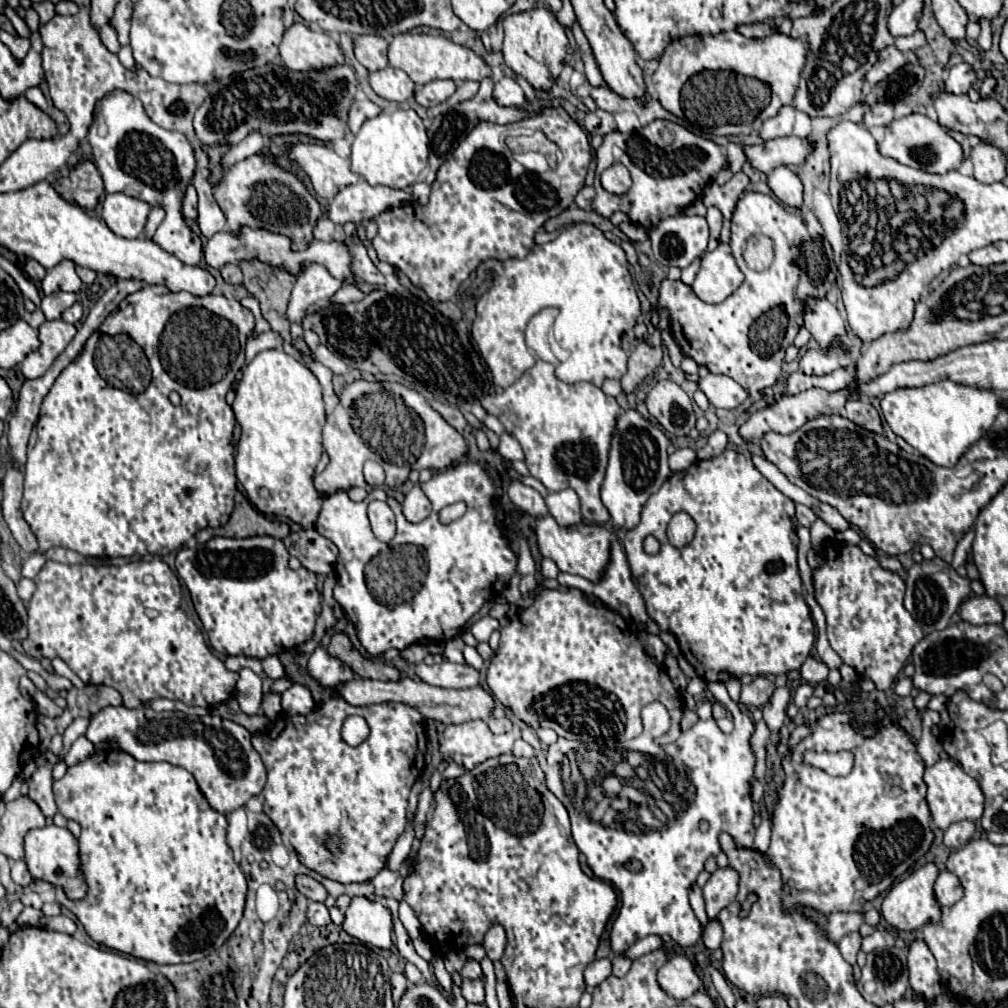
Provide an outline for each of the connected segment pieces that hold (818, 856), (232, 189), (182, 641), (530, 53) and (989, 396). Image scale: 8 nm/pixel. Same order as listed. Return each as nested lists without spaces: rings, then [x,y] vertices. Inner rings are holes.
[[[874,707],[874,709],[868,709],[864,713],[852,713],[852,711],[834,711],[834,713],[826,713],[822,717],[816,717],[814,721],[810,721],[810,725],[814,725],[814,733],[810,733],[810,737],[806,737],[806,741],[800,741],[792,751],[788,751],[788,755],[784,755],[782,759],[782,769],[784,769],[784,785],[780,787],[778,791],[778,799],[774,803],[774,809],[772,809],[772,841],[770,841],[770,847],[768,851],[764,853],[764,859],[768,861],[770,867],[776,867],[780,873],[782,873],[782,881],[784,881],[784,891],[782,891],[782,909],[784,913],[794,913],[794,911],[800,911],[800,909],[814,909],[816,913],[822,913],[822,915],[830,915],[830,913],[862,913],[864,915],[864,907],[868,901],[874,901],[880,893],[884,893],[886,889],[892,887],[892,883],[906,875],[908,871],[914,871],[916,863],[930,851],[932,843],[934,843],[934,827],[932,827],[932,817],[930,817],[930,809],[926,805],[926,783],[924,783],[924,759],[918,755],[916,751],[916,745],[912,741],[912,735],[908,731],[904,731],[888,713],[884,717],[878,717],[876,711],[880,707]],[[856,723],[860,723],[864,729],[866,727],[872,727],[874,733],[870,737],[864,737],[860,733],[860,729],[856,727]],[[804,751],[818,751],[818,753],[838,753],[838,751],[852,751],[854,753],[854,769],[850,775],[846,777],[830,777],[826,771],[822,769],[816,769],[816,767],[810,767],[810,765],[804,765],[802,763],[802,753]],[[926,835],[930,835],[930,847],[924,847],[924,841],[926,841]]]
[[[252,155],[230,167],[226,177],[214,187],[214,197],[224,211],[228,225],[238,231],[244,225],[264,227],[272,233],[284,233],[292,239],[292,249],[306,249],[312,241],[312,227],[322,215],[320,203],[288,171],[274,165],[270,157]]]
[[[46,561],[34,583],[36,593],[28,603],[28,637],[22,641],[30,657],[64,659],[84,683],[118,689],[128,709],[140,709],[160,697],[218,707],[234,695],[240,675],[210,653],[200,629],[186,613],[188,601],[180,581],[164,561],[130,561],[122,567]]]
[[[536,7],[520,15],[508,15],[504,19],[504,61],[516,75],[524,77],[534,89],[548,91],[560,77],[566,65],[566,45],[568,37],[564,27],[554,19],[554,13],[544,7]]]
[[[950,379],[920,389],[896,389],[882,397],[882,413],[890,429],[920,455],[942,467],[954,467],[960,455],[992,429],[998,413],[1004,409],[1006,405],[992,389],[968,387]]]

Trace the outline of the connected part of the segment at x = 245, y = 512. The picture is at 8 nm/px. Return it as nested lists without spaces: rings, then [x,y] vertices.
[[[238,493],[236,495],[236,507],[230,517],[230,521],[218,529],[202,529],[196,533],[196,543],[206,543],[212,537],[258,537],[258,535],[268,535],[276,539],[284,539],[288,535],[288,527],[282,523],[274,523],[266,519],[260,511],[256,511],[250,501]]]

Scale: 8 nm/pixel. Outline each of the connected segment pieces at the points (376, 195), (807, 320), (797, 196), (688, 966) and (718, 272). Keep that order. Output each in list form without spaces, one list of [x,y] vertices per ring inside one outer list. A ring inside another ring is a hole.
[[[364,179],[360,183],[348,185],[342,189],[328,207],[328,219],[332,219],[336,225],[344,225],[348,221],[362,223],[366,219],[374,219],[386,209],[408,205],[410,203],[408,191],[396,191],[390,187],[372,187]]]
[[[828,299],[808,301],[808,309],[804,313],[804,327],[812,333],[824,353],[840,335],[846,335],[844,325],[846,323],[840,317],[838,309]]]
[[[780,165],[768,175],[768,187],[772,193],[786,205],[790,207],[800,207],[802,205],[802,183],[798,175],[788,169],[786,165]]]
[[[676,955],[658,971],[658,983],[668,995],[684,1001],[694,991],[698,991],[700,977],[698,971],[694,969],[694,963],[688,957]]]
[[[720,243],[714,251],[702,255],[692,289],[704,303],[722,303],[742,285],[742,281],[744,275],[730,253],[730,245]]]

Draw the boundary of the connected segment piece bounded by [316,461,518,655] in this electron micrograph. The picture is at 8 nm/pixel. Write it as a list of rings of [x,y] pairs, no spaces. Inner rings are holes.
[[[468,461],[458,463],[452,469],[446,469],[434,475],[430,481],[422,483],[422,491],[432,503],[432,511],[428,519],[420,523],[410,523],[402,513],[401,504],[394,498],[388,497],[382,489],[371,490],[364,501],[354,503],[348,499],[346,491],[338,491],[324,499],[322,511],[316,521],[316,531],[330,539],[338,551],[338,563],[334,567],[338,575],[338,585],[334,587],[336,601],[344,607],[350,621],[356,627],[358,639],[370,655],[382,655],[390,647],[406,649],[412,643],[430,639],[436,643],[446,643],[460,633],[466,621],[480,611],[480,607],[500,595],[512,575],[516,575],[518,557],[510,547],[510,541],[504,529],[496,521],[496,487],[494,479],[488,475],[482,463]],[[373,500],[385,501],[392,509],[396,519],[396,537],[386,545],[378,541],[370,529],[370,521],[366,515],[366,507]],[[464,501],[468,511],[454,523],[442,525],[438,521],[438,513],[442,507]]]

